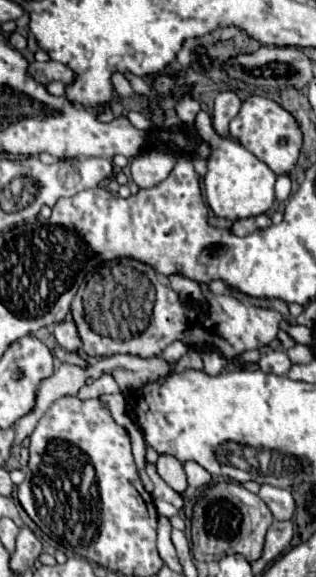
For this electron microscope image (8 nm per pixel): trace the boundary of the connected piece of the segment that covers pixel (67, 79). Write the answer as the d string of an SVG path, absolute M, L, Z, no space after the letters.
M35 61L35 63L29 65L29 73L43 85L47 85L53 79L61 81L63 85L71 85L75 81L75 73L69 67L65 67L57 61L47 61L47 63L37 63Z

